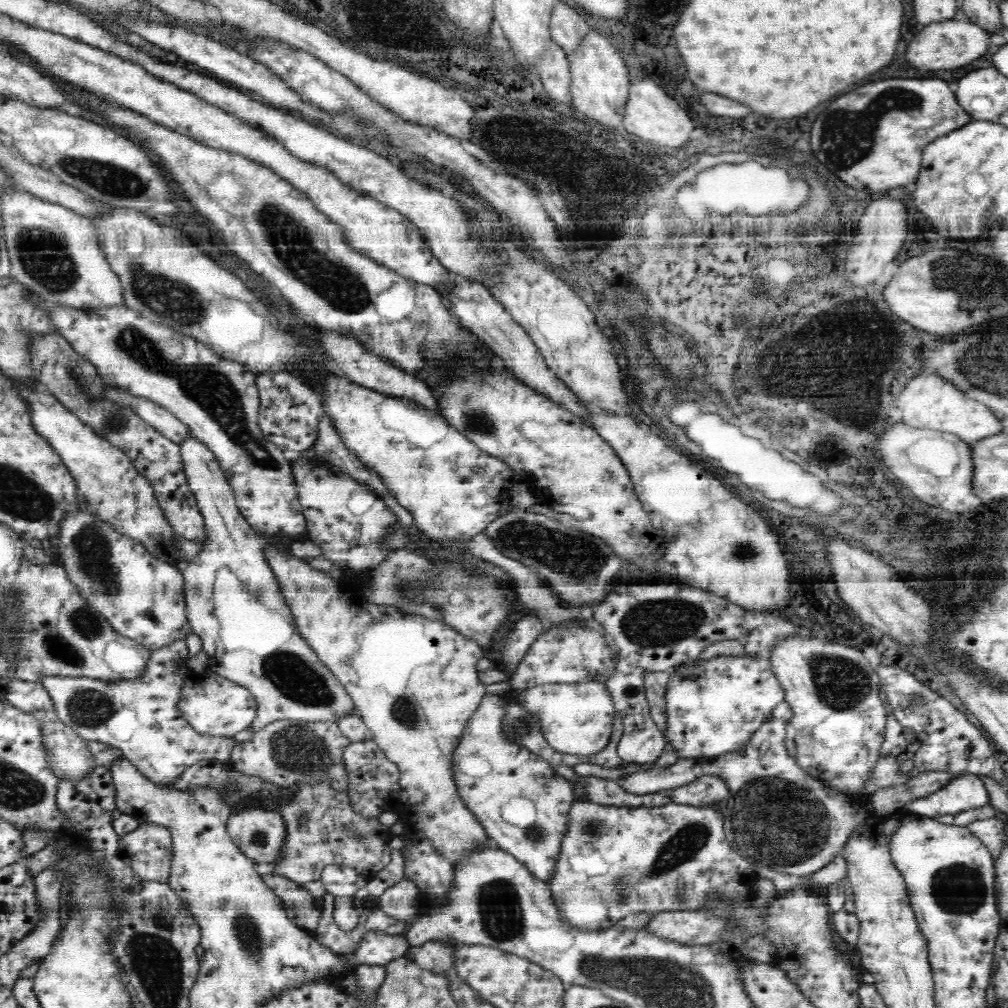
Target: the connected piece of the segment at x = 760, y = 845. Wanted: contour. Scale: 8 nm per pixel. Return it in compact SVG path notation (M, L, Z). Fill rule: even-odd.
M780 703L742 750L712 759L677 759L672 768L638 771L626 778L624 790L632 794L657 794L706 774L719 776L730 791L727 804L718 804L727 843L755 866L766 866L799 881L831 863L851 833L872 814L854 804L846 793L804 774L784 745L786 723L790 723L792 716L789 704Z

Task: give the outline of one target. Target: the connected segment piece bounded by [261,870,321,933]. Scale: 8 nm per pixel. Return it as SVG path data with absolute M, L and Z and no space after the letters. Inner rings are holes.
M262 870L261 879L280 897L284 910L298 928L309 933L315 930L321 917L318 898L285 876Z

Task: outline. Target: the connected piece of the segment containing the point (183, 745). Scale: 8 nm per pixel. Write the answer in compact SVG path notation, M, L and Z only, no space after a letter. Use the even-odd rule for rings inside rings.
M174 640L162 648L158 648L152 653L152 656L148 659L144 674L140 678L134 678L134 680L118 680L118 682L107 682L106 680L94 680L94 679L84 679L84 678L47 678L44 679L41 684L44 689L48 690L51 694L52 702L55 704L55 713L58 720L63 721L63 724L68 728L74 729L76 733L83 736L85 740L96 741L97 743L104 743L106 746L118 748L123 752L123 757L128 759L145 778L150 779L153 783L158 783L162 787L168 787L170 789L174 788L174 782L179 779L179 776L186 772L188 767L198 763L198 762L208 762L217 760L229 760L230 754L232 754L232 749L237 745L236 739L234 737L215 737L212 735L203 735L196 732L190 723L182 717L180 714L180 709L178 709L178 702L180 702L180 695L182 695L182 688L185 686L185 682L188 675L191 674L188 668L189 652L187 649L187 644L185 640Z

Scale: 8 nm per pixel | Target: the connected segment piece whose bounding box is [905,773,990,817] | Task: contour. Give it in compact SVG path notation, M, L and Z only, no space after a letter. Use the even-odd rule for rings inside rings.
M953 775L944 787L936 792L907 802L905 813L934 817L955 815L965 810L988 805L990 797L984 781L978 775Z

